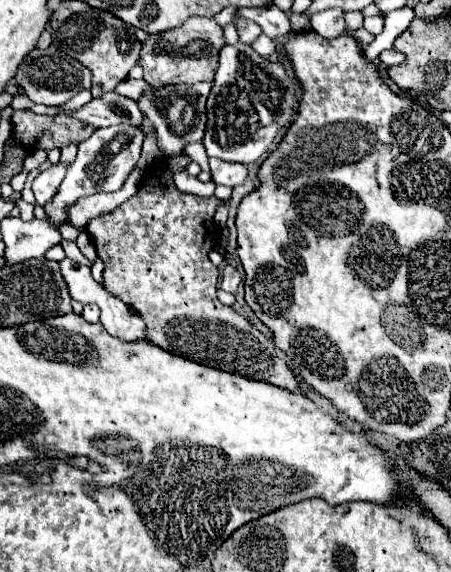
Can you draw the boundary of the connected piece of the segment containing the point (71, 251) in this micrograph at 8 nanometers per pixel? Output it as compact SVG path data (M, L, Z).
M62 240L60 243L65 251L66 257L70 258L76 263L92 266L88 259L81 253L75 241Z

